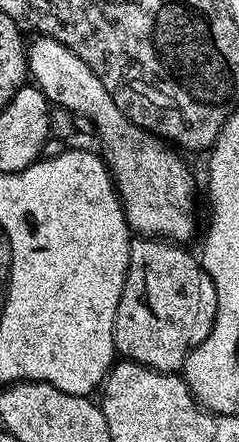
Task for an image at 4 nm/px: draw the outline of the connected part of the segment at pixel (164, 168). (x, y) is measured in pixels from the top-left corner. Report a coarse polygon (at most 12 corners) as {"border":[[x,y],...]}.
{"border":[[55,36],[27,47],[45,94],[92,117],[129,227],[172,240],[196,226],[187,164],[128,122]]}

